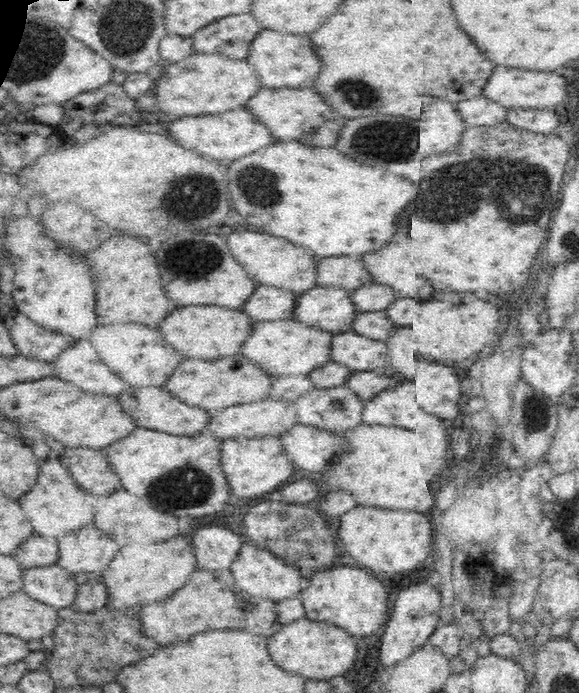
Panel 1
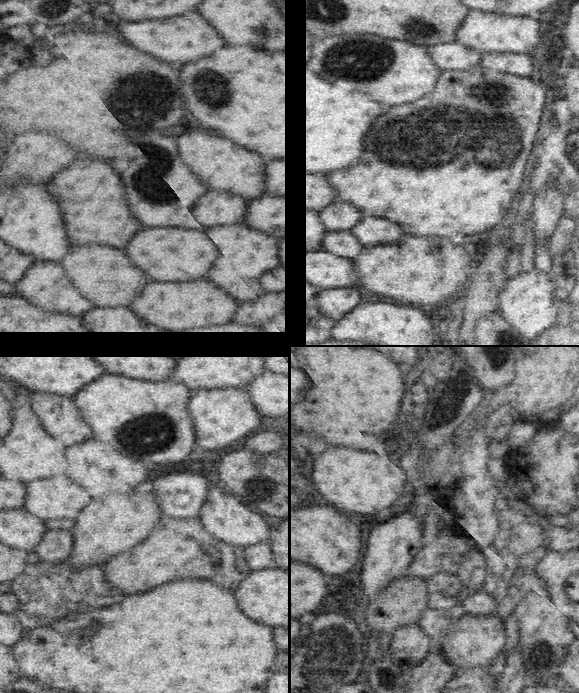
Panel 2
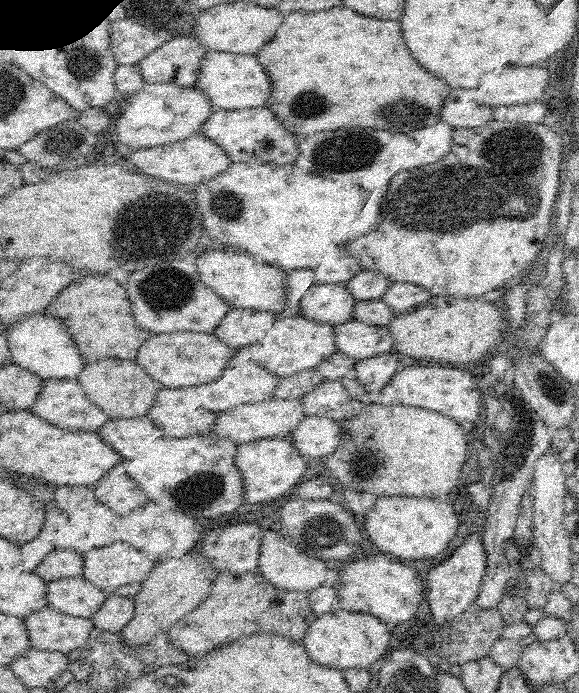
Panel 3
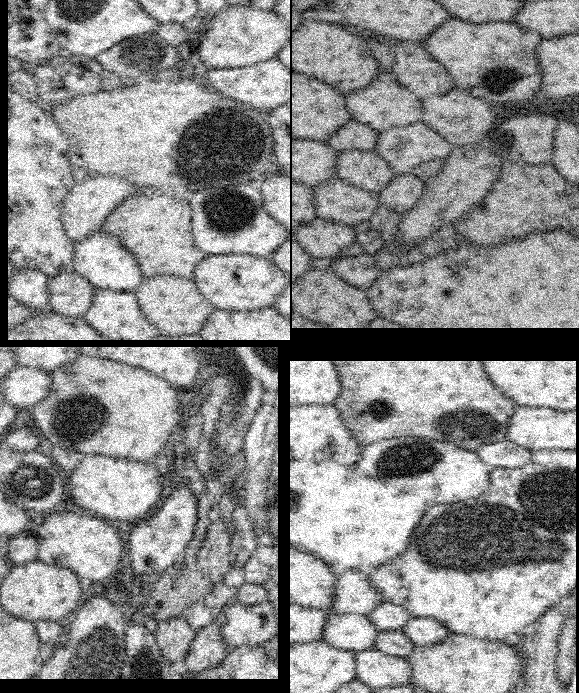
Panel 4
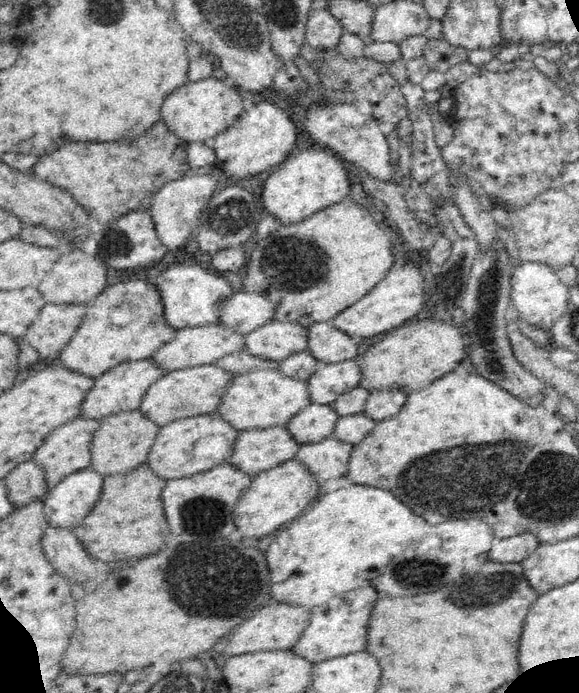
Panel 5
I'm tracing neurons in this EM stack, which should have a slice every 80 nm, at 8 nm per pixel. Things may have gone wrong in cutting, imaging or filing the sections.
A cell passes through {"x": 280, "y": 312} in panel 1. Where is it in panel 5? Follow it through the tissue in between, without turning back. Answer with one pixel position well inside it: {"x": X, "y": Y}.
{"x": 258, "y": 450}

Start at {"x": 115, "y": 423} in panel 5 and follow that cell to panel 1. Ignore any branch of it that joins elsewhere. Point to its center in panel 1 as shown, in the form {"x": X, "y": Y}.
{"x": 143, "y": 358}

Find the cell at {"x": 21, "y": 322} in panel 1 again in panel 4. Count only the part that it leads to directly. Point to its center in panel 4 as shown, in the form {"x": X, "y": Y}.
{"x": 71, "y": 294}

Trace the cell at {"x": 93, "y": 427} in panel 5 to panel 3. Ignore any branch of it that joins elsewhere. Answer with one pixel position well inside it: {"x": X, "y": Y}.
{"x": 63, "y": 403}

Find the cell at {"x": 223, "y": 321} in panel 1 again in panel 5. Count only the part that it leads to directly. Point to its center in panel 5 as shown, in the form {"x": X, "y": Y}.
{"x": 195, "y": 444}

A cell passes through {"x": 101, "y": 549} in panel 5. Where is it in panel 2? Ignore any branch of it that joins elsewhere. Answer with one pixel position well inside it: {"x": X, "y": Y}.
{"x": 98, "y": 210}

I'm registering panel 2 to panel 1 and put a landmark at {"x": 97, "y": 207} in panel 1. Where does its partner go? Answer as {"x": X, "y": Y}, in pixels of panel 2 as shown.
{"x": 73, "y": 127}

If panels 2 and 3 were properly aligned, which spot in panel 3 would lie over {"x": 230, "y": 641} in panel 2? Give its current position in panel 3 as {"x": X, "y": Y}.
{"x": 308, "y": 688}

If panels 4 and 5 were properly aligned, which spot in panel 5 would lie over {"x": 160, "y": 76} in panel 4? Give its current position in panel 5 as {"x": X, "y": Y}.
{"x": 184, "y": 663}

